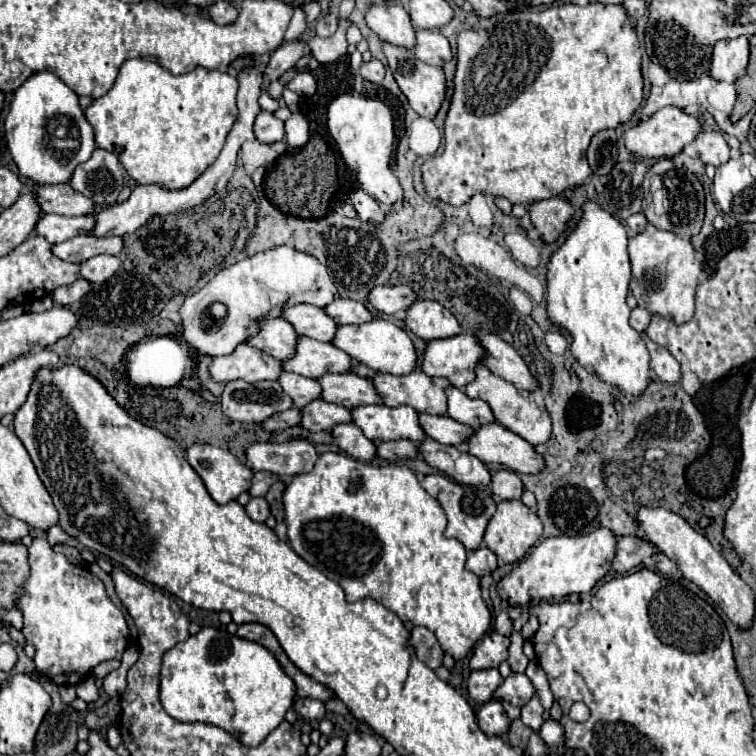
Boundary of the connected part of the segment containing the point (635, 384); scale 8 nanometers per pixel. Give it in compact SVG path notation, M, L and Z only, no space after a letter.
M587 199L581 221L547 263L547 313L555 325L573 335L571 351L583 367L591 367L605 383L617 385L629 395L641 395L651 381L651 369L647 347L629 325L629 307L625 303L629 281L625 223Z

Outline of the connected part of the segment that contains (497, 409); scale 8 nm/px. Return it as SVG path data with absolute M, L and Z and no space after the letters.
M479 365L475 369L477 377L471 385L463 387L463 391L473 397L473 399L483 399L489 403L489 407L493 409L497 421L505 427L509 427L511 431L515 431L517 435L521 435L525 441L529 441L531 445L539 445L539 443L545 443L549 437L551 437L551 419L545 411L539 411L537 409L537 403L533 399L533 395L529 391L519 391L515 389L511 383L507 383L505 379L493 375L487 367Z

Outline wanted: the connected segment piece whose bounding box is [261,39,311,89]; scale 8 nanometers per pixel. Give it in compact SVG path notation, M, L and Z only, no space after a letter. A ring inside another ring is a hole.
M291 41L291 43L283 43L277 51L271 53L269 63L263 67L263 89L269 87L271 81L279 79L289 67L293 67L305 53L309 53L311 49L303 43L303 41Z

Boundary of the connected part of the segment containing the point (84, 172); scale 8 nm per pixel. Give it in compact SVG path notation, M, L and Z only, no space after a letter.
M95 149L91 159L75 167L69 185L75 191L81 191L97 205L111 205L117 201L119 191L123 189L123 167L111 151Z

